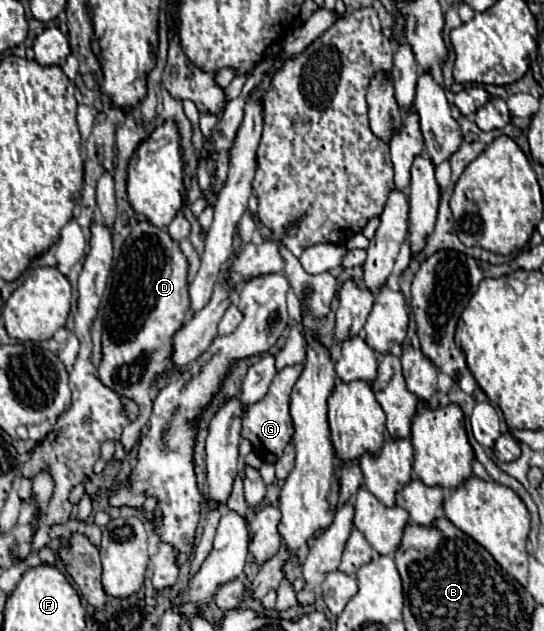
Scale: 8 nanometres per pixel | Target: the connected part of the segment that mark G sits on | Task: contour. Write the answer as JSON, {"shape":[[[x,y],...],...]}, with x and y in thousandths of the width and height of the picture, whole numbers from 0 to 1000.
{"shape":[[[542,577],[542,580],[528,580],[517,590],[509,590],[509,596],[502,599],[491,624],[483,634],[476,634],[472,640],[465,640],[450,662],[447,662],[443,691],[461,700],[465,712],[483,729],[493,732],[507,732],[520,719],[524,707],[535,700],[535,688],[539,688],[539,672],[535,672],[535,659],[531,659],[531,628],[535,628],[535,615],[542,612],[542,605],[550,602],[557,586],[557,577]]]}

